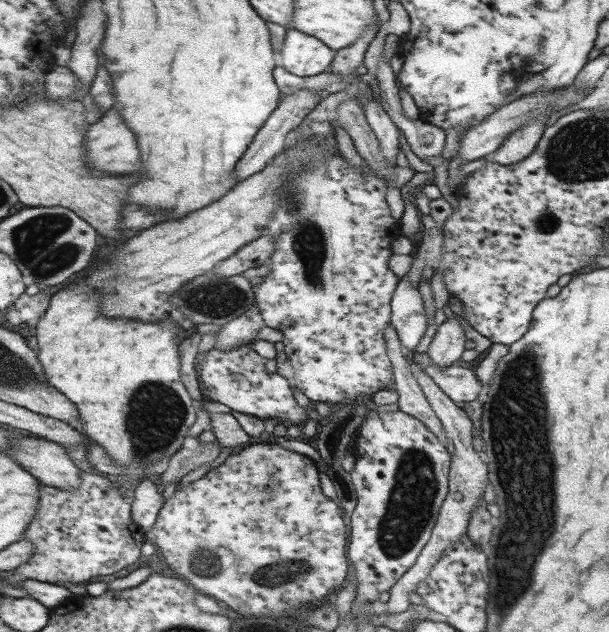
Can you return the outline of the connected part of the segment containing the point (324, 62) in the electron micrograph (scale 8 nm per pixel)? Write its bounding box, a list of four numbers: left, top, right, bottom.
[279,28,337,76]

